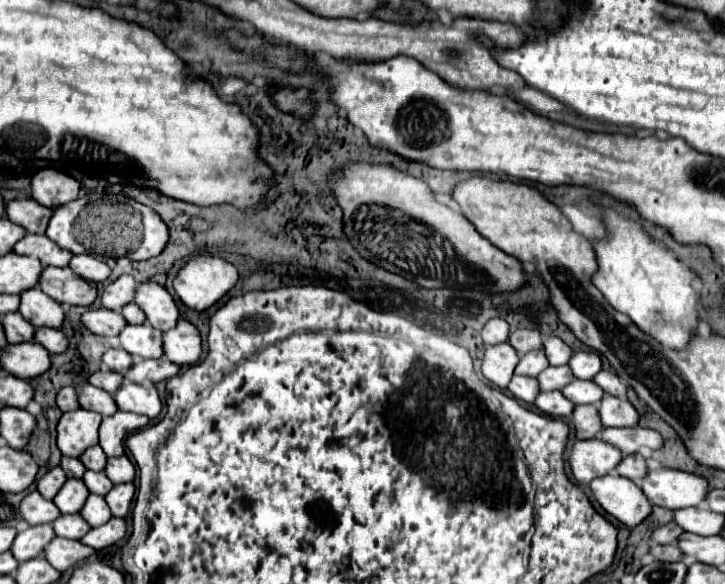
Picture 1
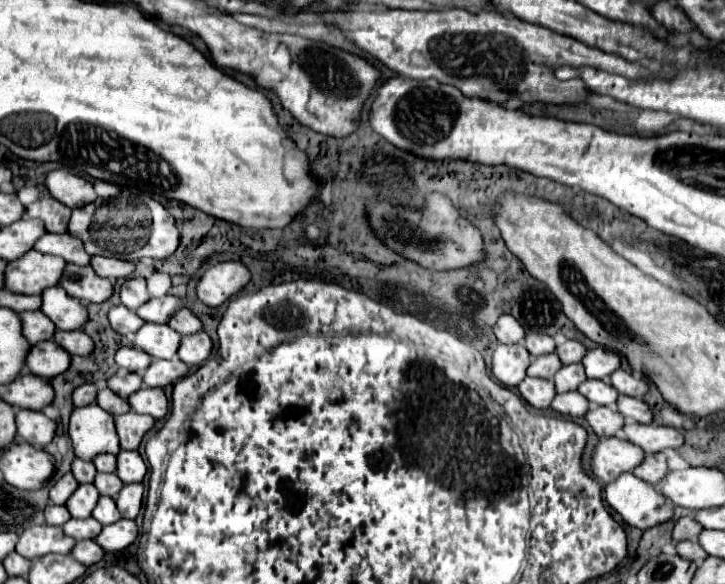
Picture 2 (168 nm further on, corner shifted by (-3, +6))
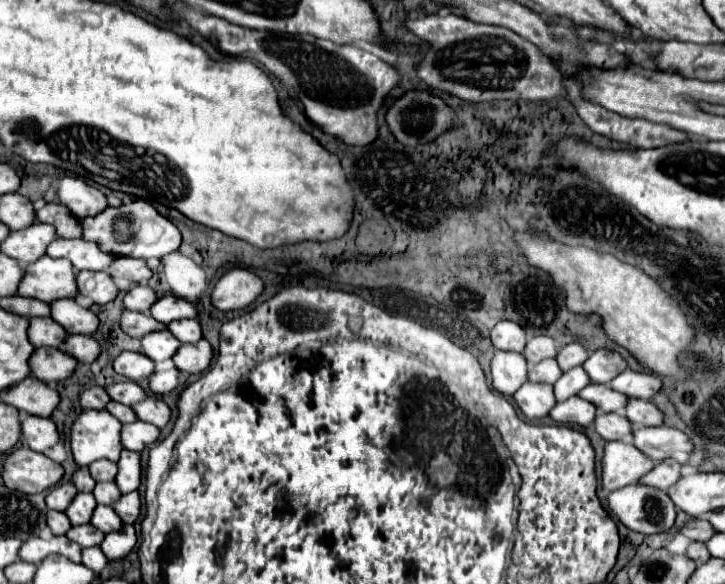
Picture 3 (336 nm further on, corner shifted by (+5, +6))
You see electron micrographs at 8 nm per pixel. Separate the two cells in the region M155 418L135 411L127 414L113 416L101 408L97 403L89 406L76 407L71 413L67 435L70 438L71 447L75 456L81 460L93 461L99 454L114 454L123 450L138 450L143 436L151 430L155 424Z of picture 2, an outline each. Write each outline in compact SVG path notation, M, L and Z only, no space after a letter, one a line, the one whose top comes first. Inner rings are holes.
M97 403L76 407L71 413L67 435L75 456L93 461L99 454L114 454L122 449L113 414Z
M135 411L114 416L116 432L120 447L123 450L138 450L143 436L151 430L155 424L155 418Z

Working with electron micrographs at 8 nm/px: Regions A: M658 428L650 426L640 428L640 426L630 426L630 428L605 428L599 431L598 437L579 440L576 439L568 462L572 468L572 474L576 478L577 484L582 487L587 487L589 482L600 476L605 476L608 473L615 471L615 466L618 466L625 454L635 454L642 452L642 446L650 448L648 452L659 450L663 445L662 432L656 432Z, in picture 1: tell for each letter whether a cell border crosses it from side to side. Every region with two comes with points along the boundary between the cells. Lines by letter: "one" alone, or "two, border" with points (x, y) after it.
A: two, border (596, 437), (615, 446), (623, 454)

